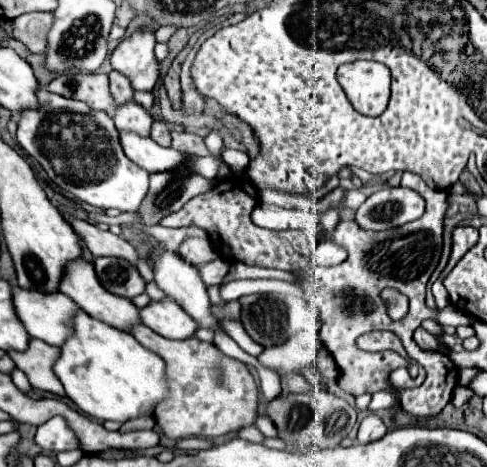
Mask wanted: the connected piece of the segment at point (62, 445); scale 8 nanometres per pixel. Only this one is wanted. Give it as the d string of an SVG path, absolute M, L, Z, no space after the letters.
M53 417L47 423L39 425L35 441L45 451L67 451L67 449L79 449L79 443L73 435L73 431L67 427L63 417Z

